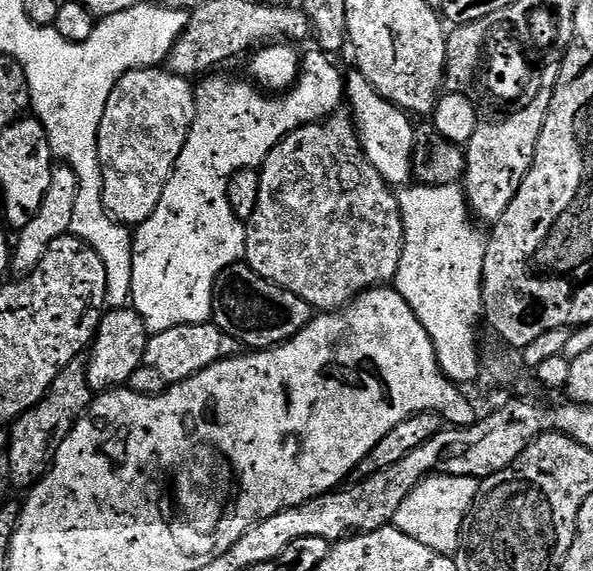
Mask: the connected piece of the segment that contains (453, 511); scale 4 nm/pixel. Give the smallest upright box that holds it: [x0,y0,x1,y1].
[393,477,480,555]

